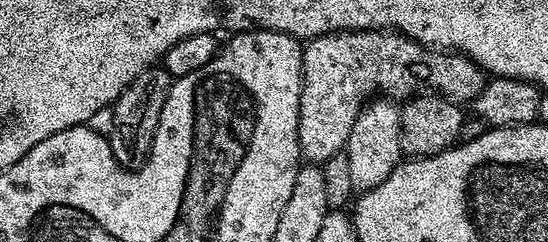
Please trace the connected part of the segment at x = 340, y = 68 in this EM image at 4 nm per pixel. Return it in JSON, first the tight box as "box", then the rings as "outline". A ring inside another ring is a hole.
{"box":[298,29,486,163],"outline":[[[349,29],[342,33],[324,33],[320,37],[313,37],[303,46],[304,58],[302,59],[302,83],[300,84],[300,110],[298,111],[298,143],[303,160],[308,163],[323,163],[328,161],[334,154],[341,152],[347,146],[350,139],[350,131],[354,127],[354,119],[358,119],[360,110],[364,108],[369,99],[379,95],[384,99],[391,99],[397,103],[405,99],[411,99],[417,95],[439,95],[449,98],[457,103],[471,103],[478,95],[482,95],[482,87],[486,80],[486,74],[475,61],[465,57],[463,53],[455,51],[441,51],[439,49],[427,49],[419,45],[414,39],[397,33],[395,29]]]}

